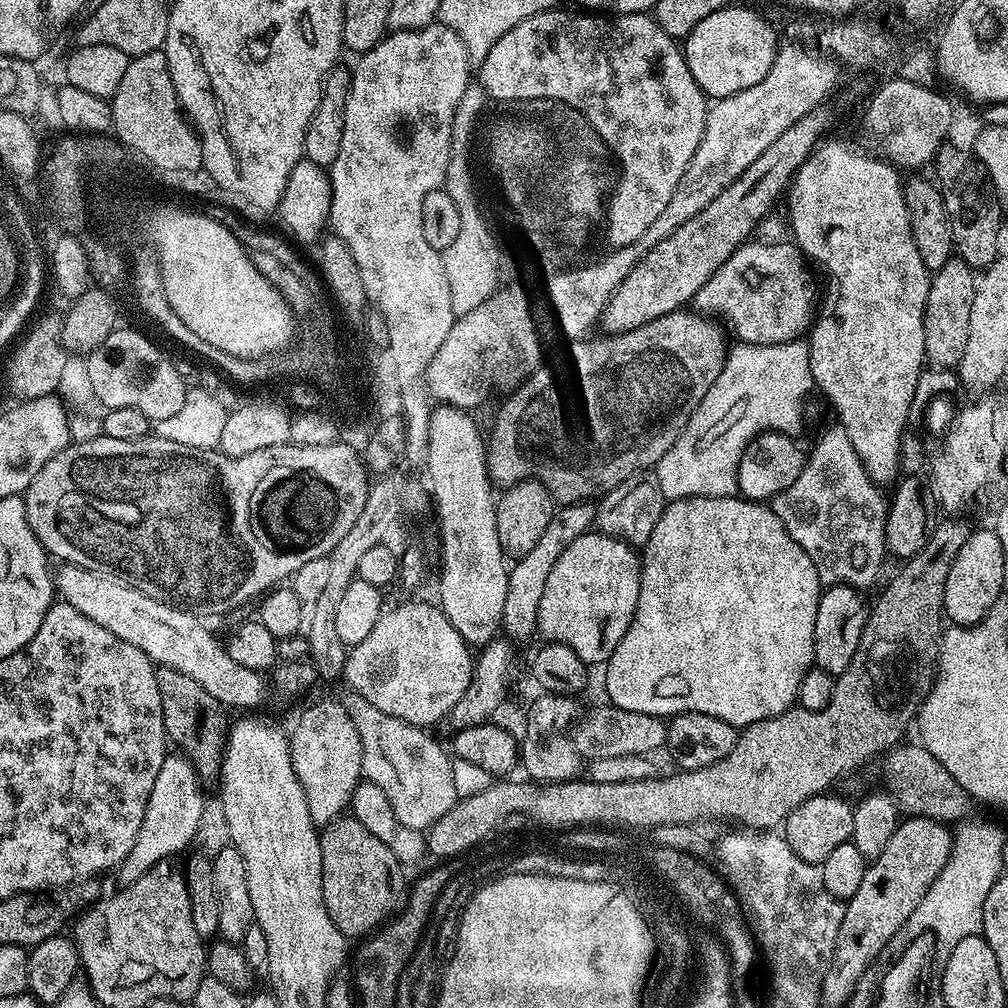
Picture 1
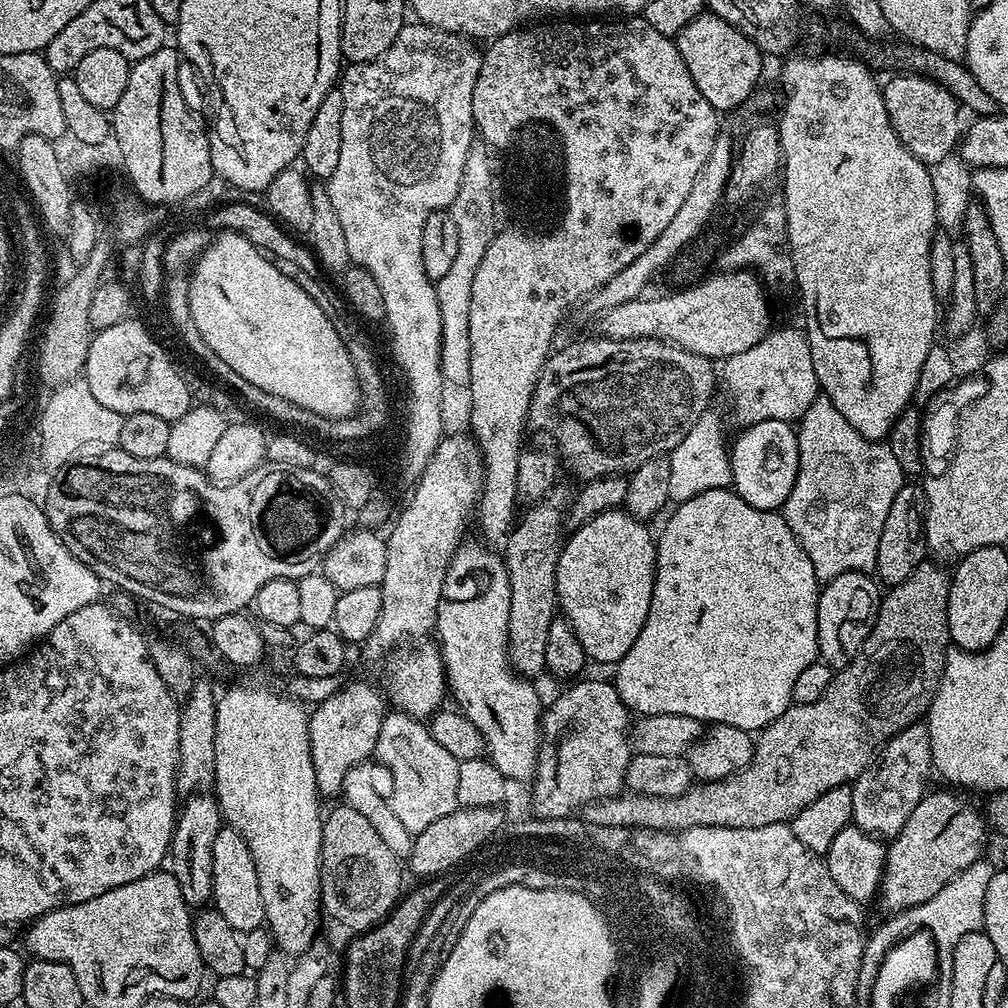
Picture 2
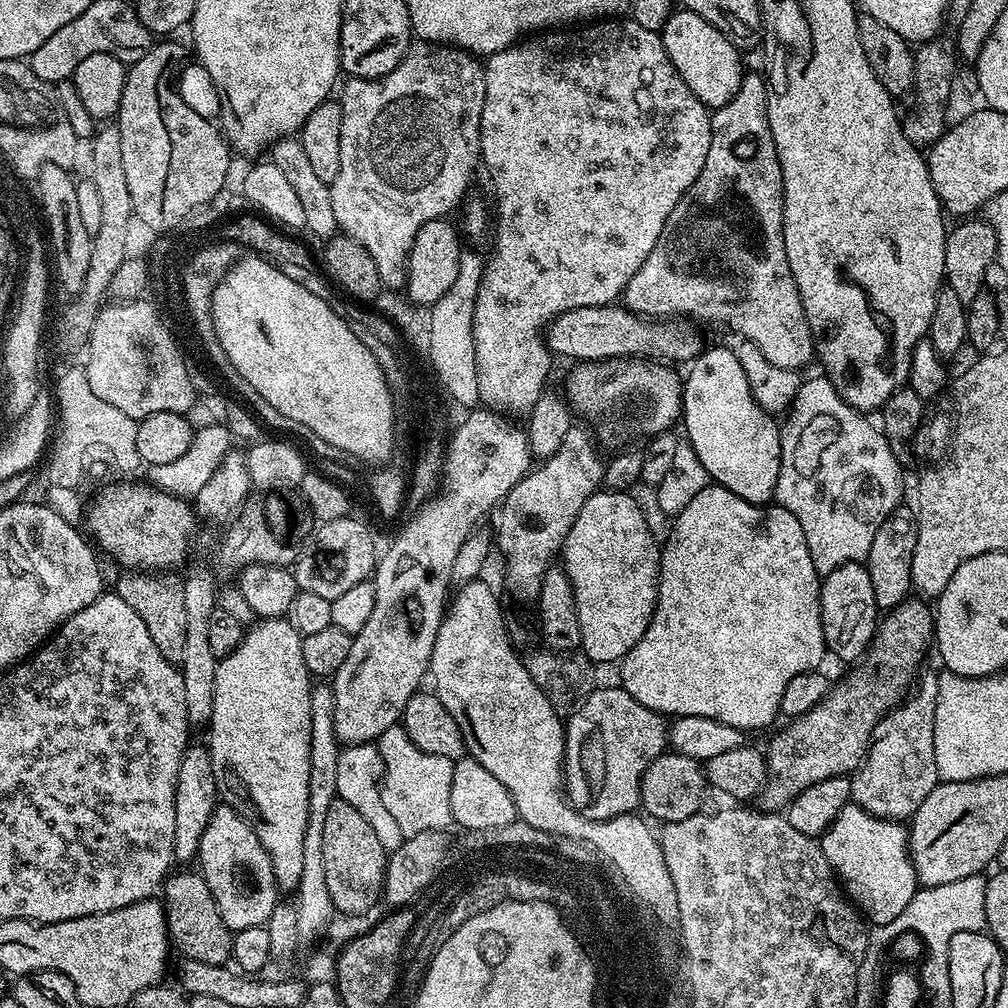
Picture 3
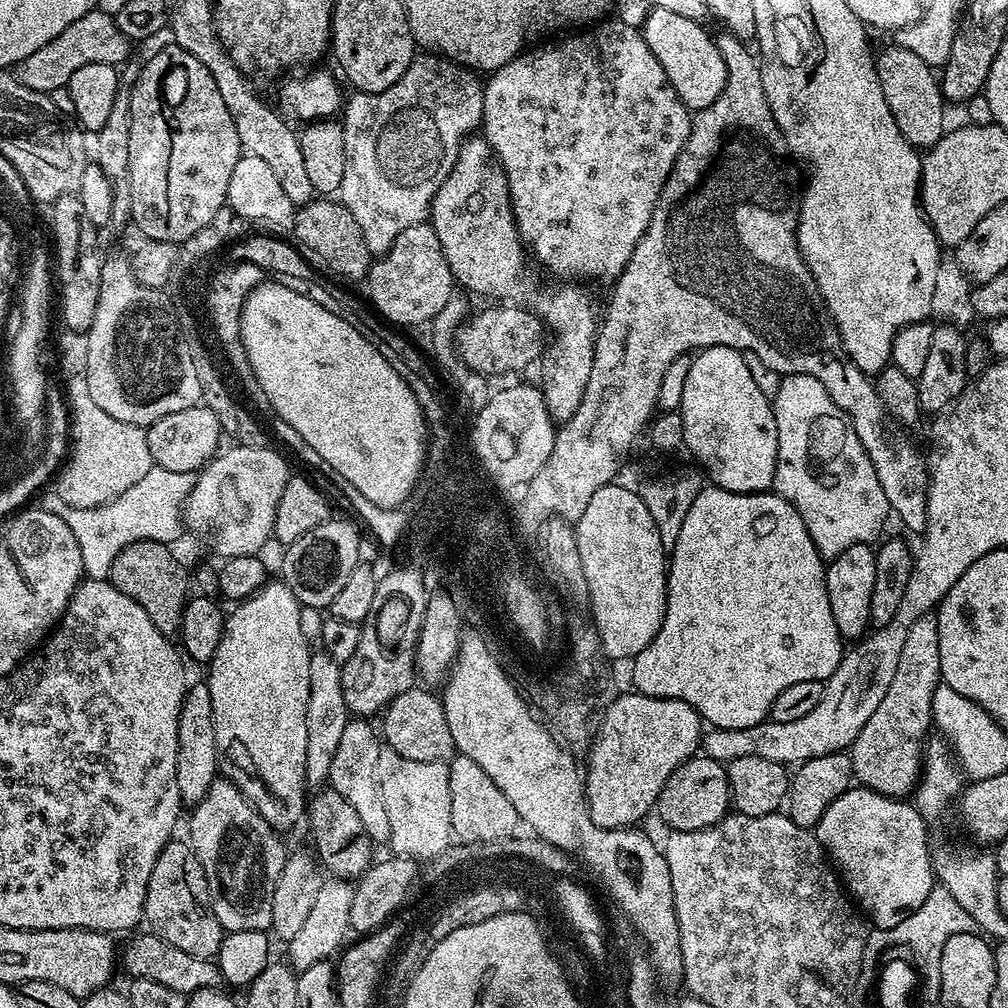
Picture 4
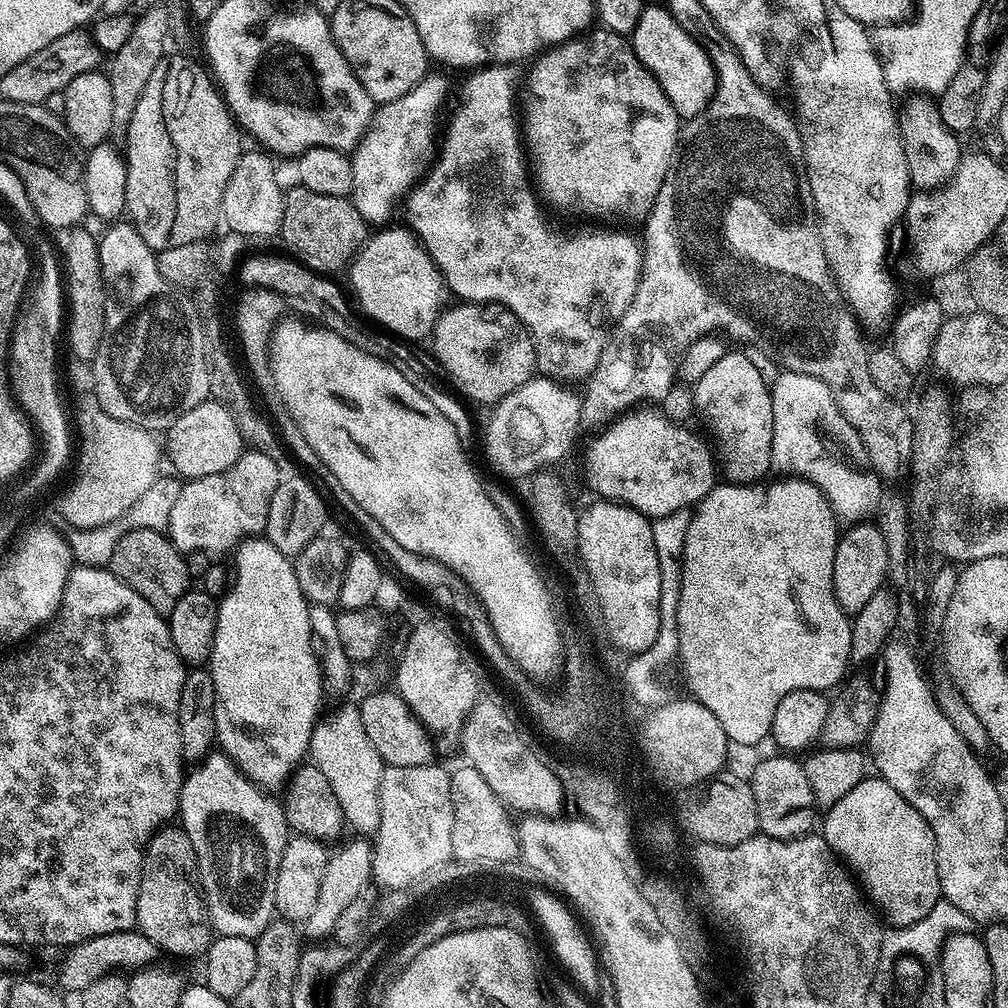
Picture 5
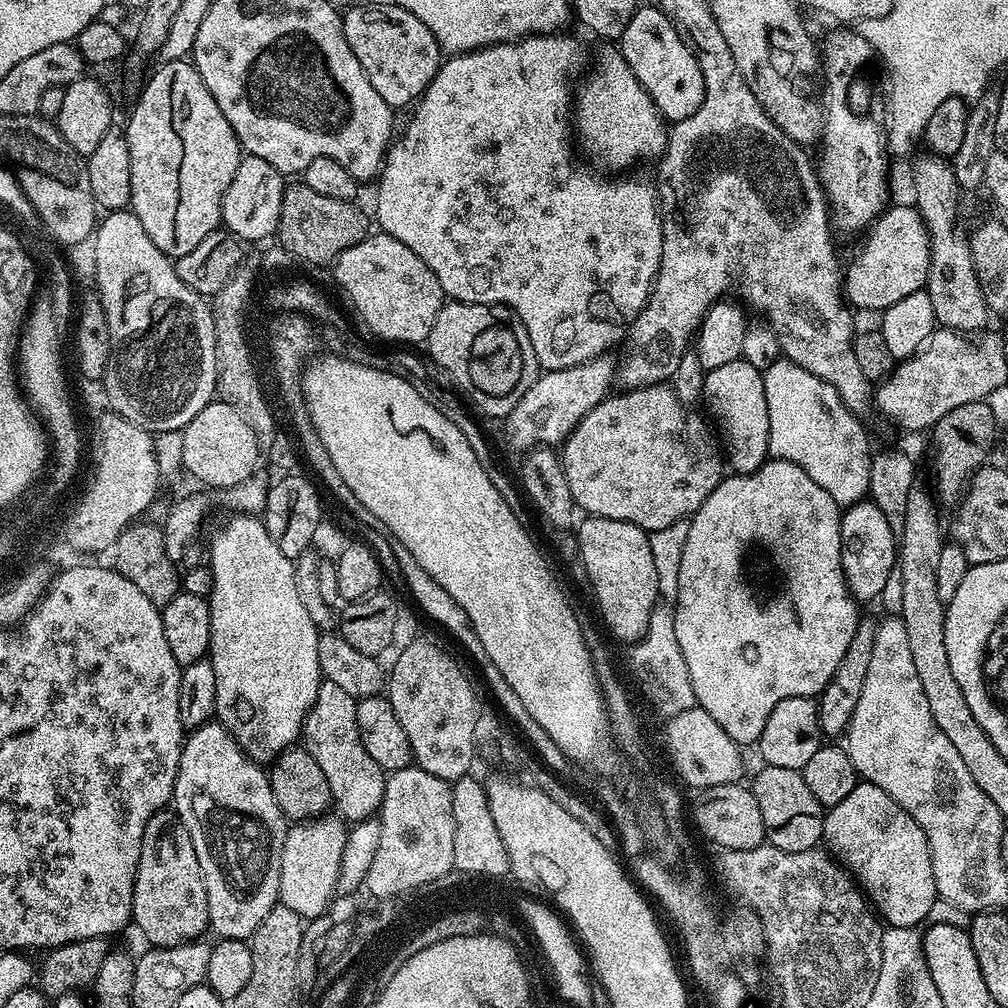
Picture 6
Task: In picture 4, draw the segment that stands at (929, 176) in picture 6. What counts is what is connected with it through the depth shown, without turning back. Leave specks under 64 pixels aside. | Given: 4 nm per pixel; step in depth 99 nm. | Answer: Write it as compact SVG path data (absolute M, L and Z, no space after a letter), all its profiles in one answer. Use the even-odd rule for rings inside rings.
M891 46L884 53L875 57L878 82L882 86L882 95L886 98L886 106L890 106L890 114L894 114L894 122L898 122L898 130L913 148L927 150L939 142L944 136L942 114L946 101L940 91L937 73L933 65L922 62L918 54L899 46Z

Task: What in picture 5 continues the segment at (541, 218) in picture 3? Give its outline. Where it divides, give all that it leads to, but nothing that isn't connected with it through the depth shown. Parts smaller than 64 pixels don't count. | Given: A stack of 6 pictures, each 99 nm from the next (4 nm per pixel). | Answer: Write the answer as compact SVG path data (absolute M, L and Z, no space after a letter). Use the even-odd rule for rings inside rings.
M596 26L587 34L581 34L539 53L531 61L530 66L532 69L524 80L524 92L528 97L524 100L524 116L522 112L522 144L526 149L526 160L530 165L535 187L543 203L553 204L564 212L581 212L584 216L621 216L624 220L637 220L637 222L647 220L648 211L658 198L658 190L662 190L662 182L672 169L680 142L682 121L674 106L670 106L670 98L666 98L654 74L650 74L650 70L646 70L646 66L638 62L631 43L616 32L611 32L609 28Z

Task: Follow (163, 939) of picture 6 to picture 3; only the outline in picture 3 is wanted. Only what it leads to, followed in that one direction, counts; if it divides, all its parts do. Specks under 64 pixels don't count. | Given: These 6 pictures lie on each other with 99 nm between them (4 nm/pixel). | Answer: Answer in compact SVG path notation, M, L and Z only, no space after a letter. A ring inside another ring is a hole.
M173 871L162 885L162 903L164 911L168 913L168 932L175 951L177 948L181 952L181 957L197 959L198 962L227 965L232 958L232 938L234 933L232 929L226 926L226 922L222 922L222 914L218 914L214 894L210 894L210 886L206 886L204 877L200 875L199 871L180 871L184 872Z

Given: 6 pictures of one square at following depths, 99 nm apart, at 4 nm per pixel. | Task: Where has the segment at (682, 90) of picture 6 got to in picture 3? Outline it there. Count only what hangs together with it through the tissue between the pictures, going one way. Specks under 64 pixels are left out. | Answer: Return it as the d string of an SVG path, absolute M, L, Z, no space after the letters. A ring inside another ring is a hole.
M673 11L672 17L664 23L662 35L674 70L678 70L682 82L690 86L693 94L709 110L721 108L734 98L746 75L746 68L740 65L741 49L735 48L718 30L714 30L706 18L698 18L698 14L693 12Z

